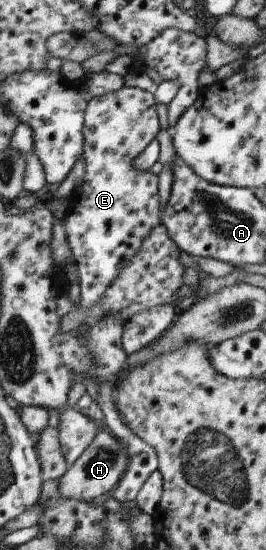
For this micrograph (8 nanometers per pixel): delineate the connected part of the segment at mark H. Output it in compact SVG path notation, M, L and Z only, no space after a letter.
M108 429L97 432L93 443L83 451L73 465L60 477L59 495L63 499L79 499L79 501L90 501L111 491L123 477L129 463L129 453L124 446L115 439Z

